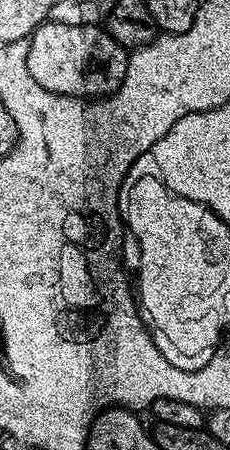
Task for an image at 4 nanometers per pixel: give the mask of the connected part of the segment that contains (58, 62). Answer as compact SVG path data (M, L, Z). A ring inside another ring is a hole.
M47 20L28 38L26 67L32 80L48 92L93 100L109 96L118 89L124 80L127 57L127 47L112 40L101 25L77 26Z

